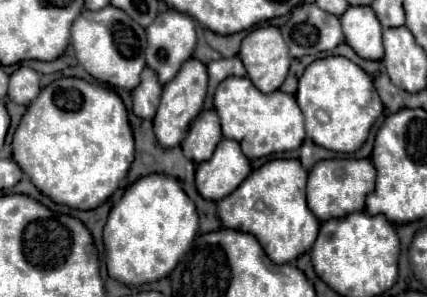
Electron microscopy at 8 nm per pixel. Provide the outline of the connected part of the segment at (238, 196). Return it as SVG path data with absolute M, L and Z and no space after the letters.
M271 159L263 167L253 171L229 197L217 203L219 219L227 229L241 229L245 233L253 233L257 241L261 241L261 247L265 249L267 257L273 263L279 263L279 265L293 263L297 257L301 257L311 249L319 233L319 221L317 217L313 217L305 201L305 185L307 185L307 171L301 167L297 159Z

